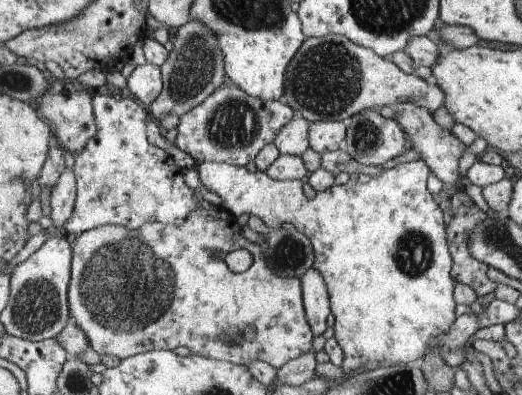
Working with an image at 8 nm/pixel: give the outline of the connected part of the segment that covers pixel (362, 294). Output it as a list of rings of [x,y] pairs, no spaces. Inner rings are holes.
[[[415,159],[415,161],[389,168],[379,175],[379,177],[371,178],[367,183],[349,180],[344,185],[335,185],[331,189],[327,189],[327,191],[317,193],[313,199],[307,199],[305,197],[303,183],[300,180],[276,180],[267,172],[257,170],[254,173],[250,173],[245,167],[231,165],[231,163],[227,162],[207,161],[198,165],[198,173],[203,186],[221,197],[223,201],[222,207],[230,211],[234,216],[241,217],[241,215],[245,215],[246,213],[250,216],[260,217],[271,229],[278,229],[281,225],[290,223],[311,239],[316,254],[314,269],[317,269],[323,275],[328,286],[332,315],[335,317],[335,324],[333,326],[335,334],[333,337],[337,338],[339,345],[344,351],[343,367],[347,373],[362,371],[363,369],[385,363],[389,363],[390,365],[418,364],[429,353],[433,339],[439,339],[436,346],[442,349],[441,341],[443,341],[446,334],[454,327],[455,320],[458,319],[457,313],[455,313],[455,279],[452,276],[454,258],[451,255],[448,242],[448,233],[444,220],[445,213],[443,213],[443,209],[441,209],[439,203],[435,201],[433,193],[429,193],[429,189],[427,189],[427,181],[429,181],[429,175],[432,174],[432,170],[425,159]]]

